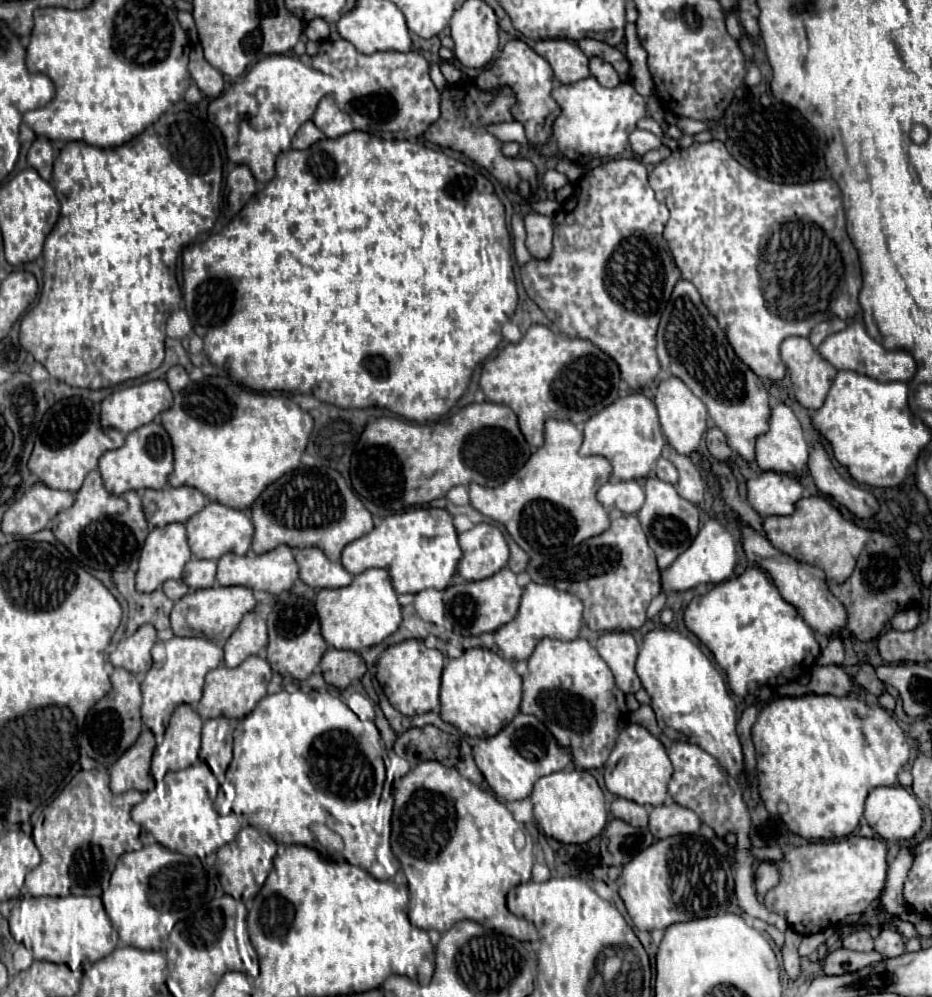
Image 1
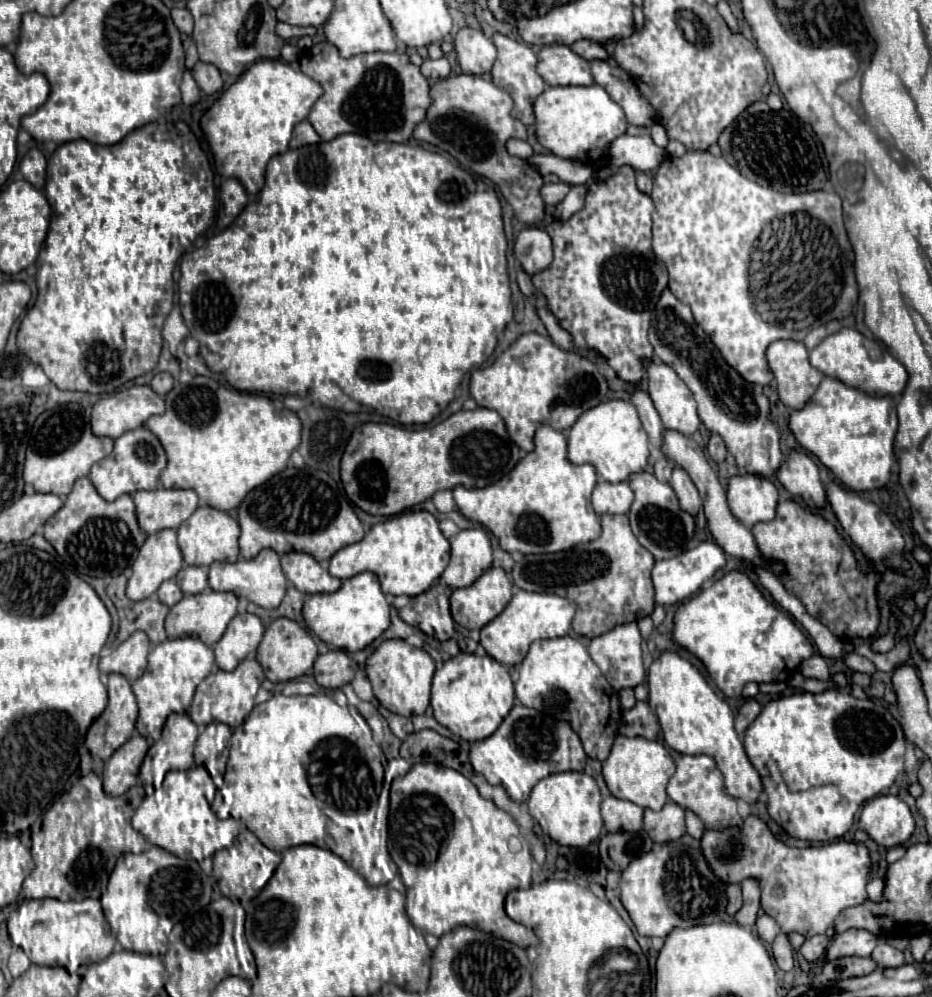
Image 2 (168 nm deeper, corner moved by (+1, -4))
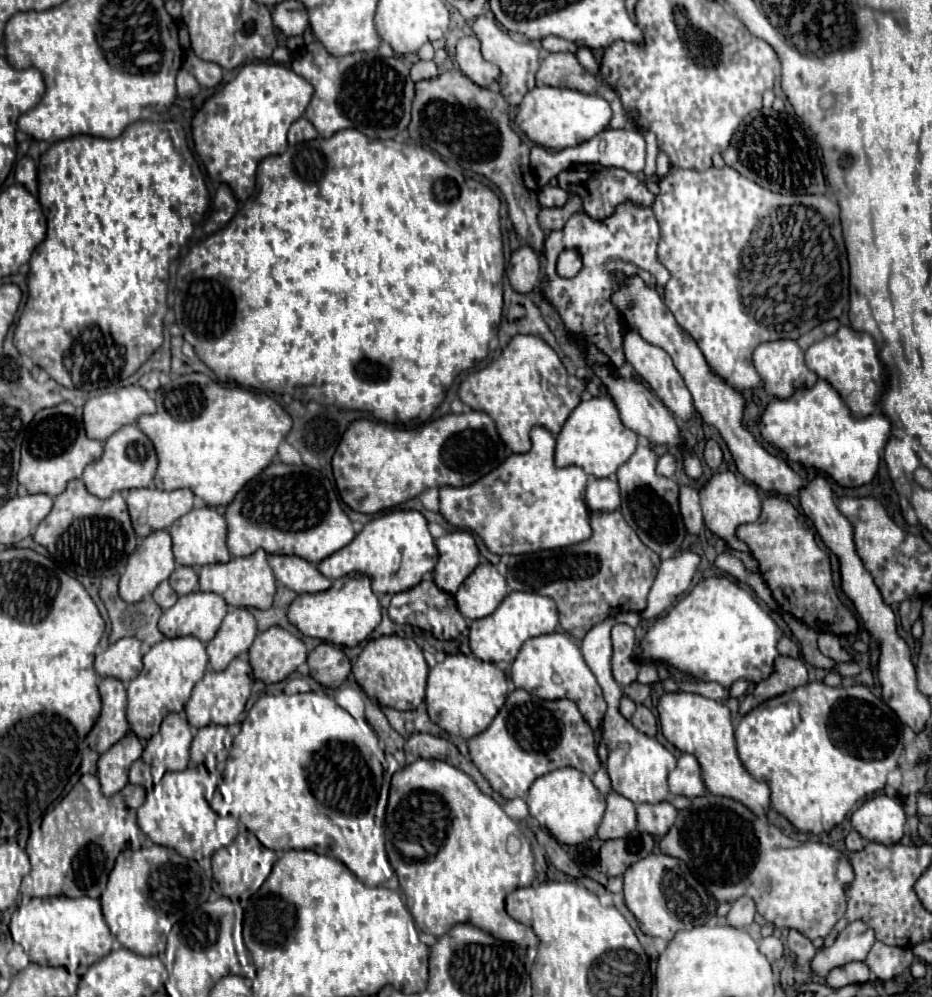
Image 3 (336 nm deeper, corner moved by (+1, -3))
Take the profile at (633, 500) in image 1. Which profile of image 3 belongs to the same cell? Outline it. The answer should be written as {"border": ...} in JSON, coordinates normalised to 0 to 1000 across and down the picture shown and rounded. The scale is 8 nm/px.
{"border":[[[659,478],[633,480],[629,488],[629,507],[637,513],[659,513],[665,509],[665,492]]]}

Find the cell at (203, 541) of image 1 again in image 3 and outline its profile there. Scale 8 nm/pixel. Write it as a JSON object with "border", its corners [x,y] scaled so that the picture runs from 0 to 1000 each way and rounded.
{"border":[[[225,509],[206,511],[204,515],[193,519],[193,523],[189,523],[182,529],[182,537],[185,537],[187,561],[193,567],[217,569],[217,567],[223,567],[223,565],[247,563],[247,555],[245,555],[245,549],[242,549],[242,523],[232,511],[225,511]]]}

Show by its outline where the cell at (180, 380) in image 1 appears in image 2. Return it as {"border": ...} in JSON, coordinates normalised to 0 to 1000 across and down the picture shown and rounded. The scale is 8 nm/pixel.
{"border":[[[172,373],[172,375],[167,375],[165,381],[163,381],[163,389],[165,389],[165,393],[170,393],[172,397],[178,397],[178,395],[185,391],[185,387],[187,387],[187,379],[185,379],[180,373]]]}

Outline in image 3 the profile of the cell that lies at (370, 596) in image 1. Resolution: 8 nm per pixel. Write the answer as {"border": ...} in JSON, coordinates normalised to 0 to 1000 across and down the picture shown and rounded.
{"border":[[[376,575],[356,583],[356,589],[345,595],[320,597],[309,609],[309,623],[330,639],[345,641],[358,647],[382,649],[401,633],[408,625],[408,605],[397,591],[397,579],[391,575]]]}

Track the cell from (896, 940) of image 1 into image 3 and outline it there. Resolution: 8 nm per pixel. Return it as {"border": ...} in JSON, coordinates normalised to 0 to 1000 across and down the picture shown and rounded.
{"border":[[[940,944],[929,960],[929,968],[936,978],[944,984],[953,984],[957,980],[968,978],[981,964],[981,956],[974,950],[955,950],[946,944]]]}

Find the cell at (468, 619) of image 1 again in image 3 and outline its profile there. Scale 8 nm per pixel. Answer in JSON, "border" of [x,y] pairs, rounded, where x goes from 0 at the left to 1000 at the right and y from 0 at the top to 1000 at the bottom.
{"border":[[[515,565],[494,587],[487,599],[494,615],[506,623],[530,615],[543,597],[545,587],[534,571],[528,565]]]}

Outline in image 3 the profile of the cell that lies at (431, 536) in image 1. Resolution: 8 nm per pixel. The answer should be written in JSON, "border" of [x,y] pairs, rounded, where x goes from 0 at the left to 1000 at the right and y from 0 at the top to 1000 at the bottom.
{"border":[[[418,513],[406,521],[399,521],[369,551],[356,555],[341,565],[343,575],[352,581],[363,581],[373,575],[391,575],[399,583],[403,597],[429,595],[442,591],[453,583],[455,575],[461,575],[468,567],[468,549],[459,533],[459,523],[451,513]]]}

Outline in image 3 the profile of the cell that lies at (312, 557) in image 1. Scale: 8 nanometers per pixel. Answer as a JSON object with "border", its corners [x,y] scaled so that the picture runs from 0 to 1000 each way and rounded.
{"border":[[[290,557],[288,565],[294,579],[318,595],[343,595],[350,593],[356,583],[348,579],[335,565],[318,557]]]}

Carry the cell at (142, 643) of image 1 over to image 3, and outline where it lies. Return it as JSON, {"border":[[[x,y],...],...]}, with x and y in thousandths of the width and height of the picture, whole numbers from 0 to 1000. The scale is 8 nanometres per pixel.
{"border":[[[133,639],[120,645],[101,661],[101,671],[107,679],[124,679],[133,685],[144,681],[152,671],[152,645],[146,639]]]}

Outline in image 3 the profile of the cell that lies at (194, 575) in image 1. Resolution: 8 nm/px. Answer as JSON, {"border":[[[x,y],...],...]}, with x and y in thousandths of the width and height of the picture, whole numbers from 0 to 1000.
{"border":[[[189,567],[189,571],[182,577],[182,587],[191,597],[200,597],[212,591],[212,573],[208,569]]]}

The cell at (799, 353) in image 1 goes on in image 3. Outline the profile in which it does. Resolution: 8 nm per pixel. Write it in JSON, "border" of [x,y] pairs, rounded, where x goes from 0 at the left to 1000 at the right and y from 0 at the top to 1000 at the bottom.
{"border":[[[837,340],[815,344],[809,350],[807,364],[828,398],[843,400],[858,388],[871,388],[878,378],[863,364],[863,352],[854,342]]]}

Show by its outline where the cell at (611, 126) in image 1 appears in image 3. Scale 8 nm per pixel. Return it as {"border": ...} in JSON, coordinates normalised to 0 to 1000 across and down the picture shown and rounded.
{"border":[[[577,85],[569,89],[560,103],[556,105],[552,123],[564,133],[564,137],[586,149],[607,149],[616,147],[629,139],[635,139],[644,131],[652,129],[657,117],[657,109],[652,101],[648,101],[642,95],[629,95],[614,89],[601,89],[601,87],[588,87]]]}

